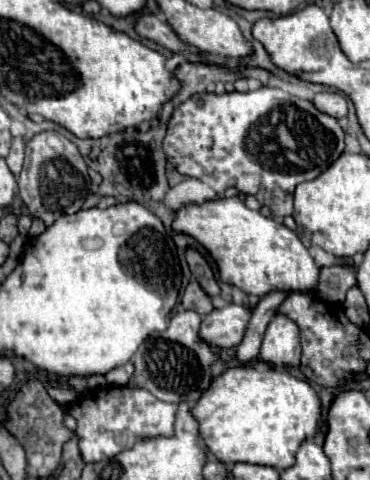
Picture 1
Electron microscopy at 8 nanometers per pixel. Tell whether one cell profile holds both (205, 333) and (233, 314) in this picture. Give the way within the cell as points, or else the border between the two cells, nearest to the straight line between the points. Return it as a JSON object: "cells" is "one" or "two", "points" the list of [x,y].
{"cells":"one","points":[[224,329]]}

